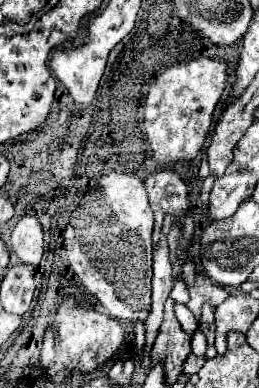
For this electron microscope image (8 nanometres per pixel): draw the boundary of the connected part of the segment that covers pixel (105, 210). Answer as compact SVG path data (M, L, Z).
M109 173L99 179L99 185L91 189L71 215L71 221L63 233L63 245L69 257L69 267L79 277L79 283L93 295L105 313L125 323L145 323L151 311L151 231L153 211L149 207L145 185L137 175Z

